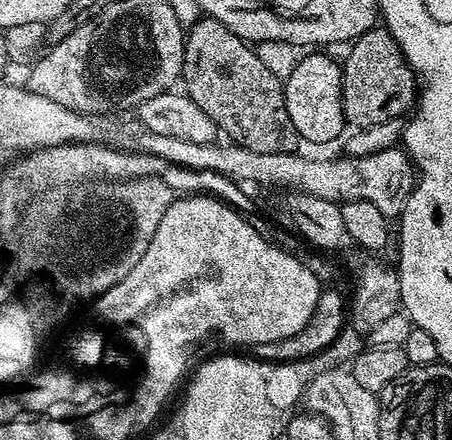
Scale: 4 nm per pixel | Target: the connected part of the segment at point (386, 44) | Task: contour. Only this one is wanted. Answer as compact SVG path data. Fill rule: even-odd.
M378 25L352 40L350 47L353 48L350 49L349 56L345 61L343 59L346 116L353 118L354 115L361 125L401 119L404 111L408 112L414 106L419 95L418 80L406 61L401 46L385 26Z

